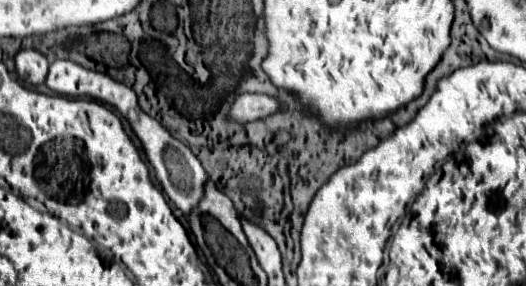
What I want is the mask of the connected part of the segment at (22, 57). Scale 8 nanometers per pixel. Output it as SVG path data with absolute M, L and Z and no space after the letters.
M22 49L16 55L16 71L22 81L30 85L42 85L48 75L48 59L36 49Z

